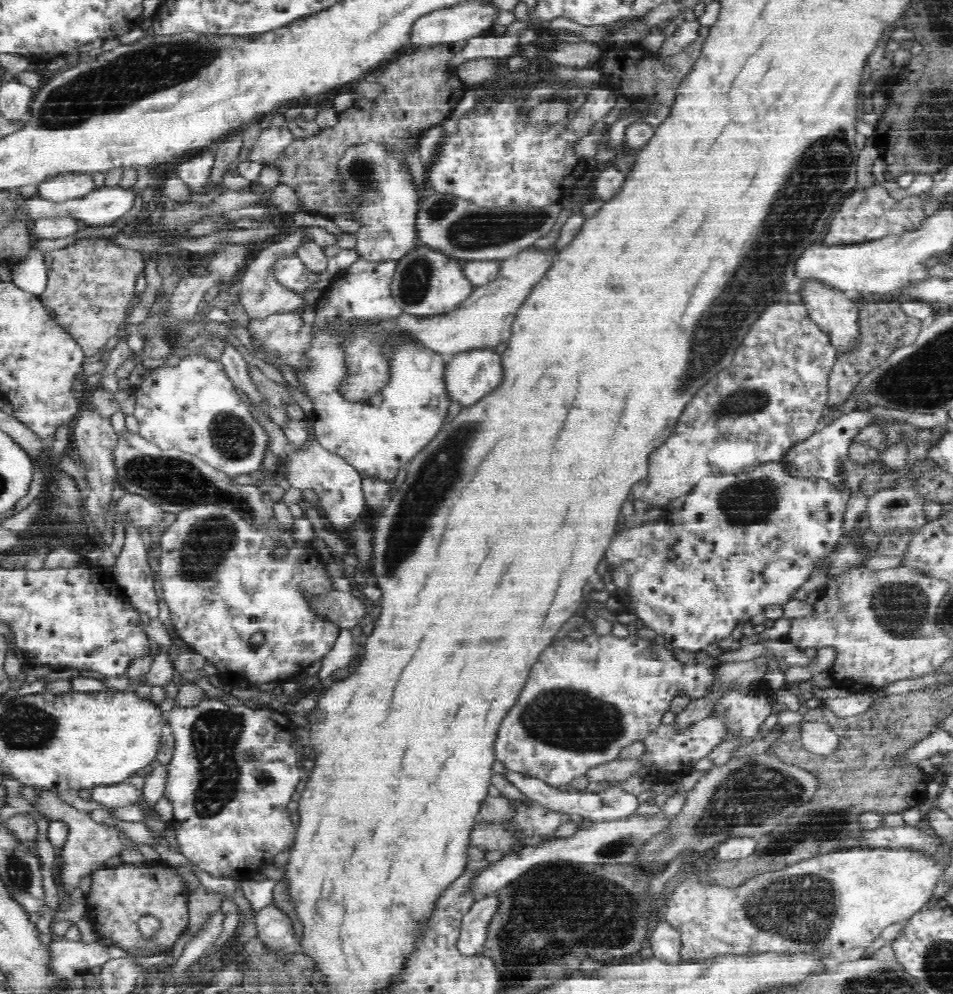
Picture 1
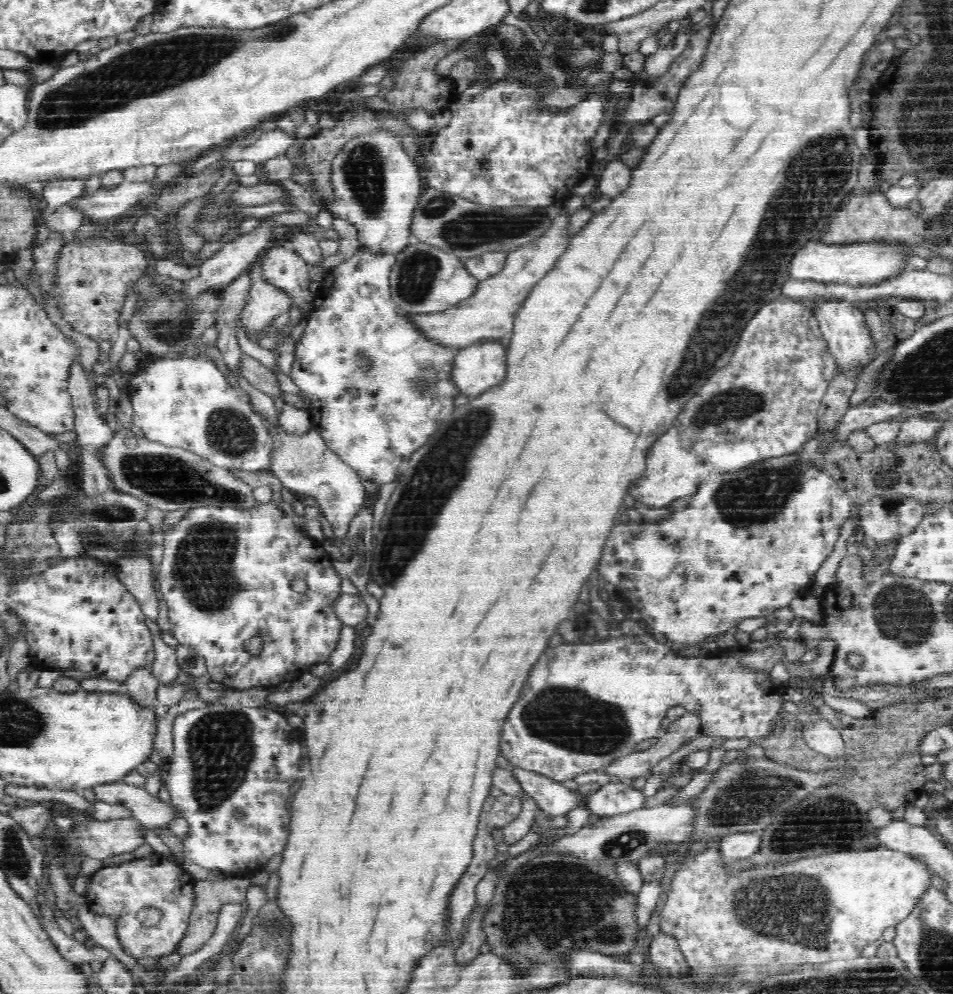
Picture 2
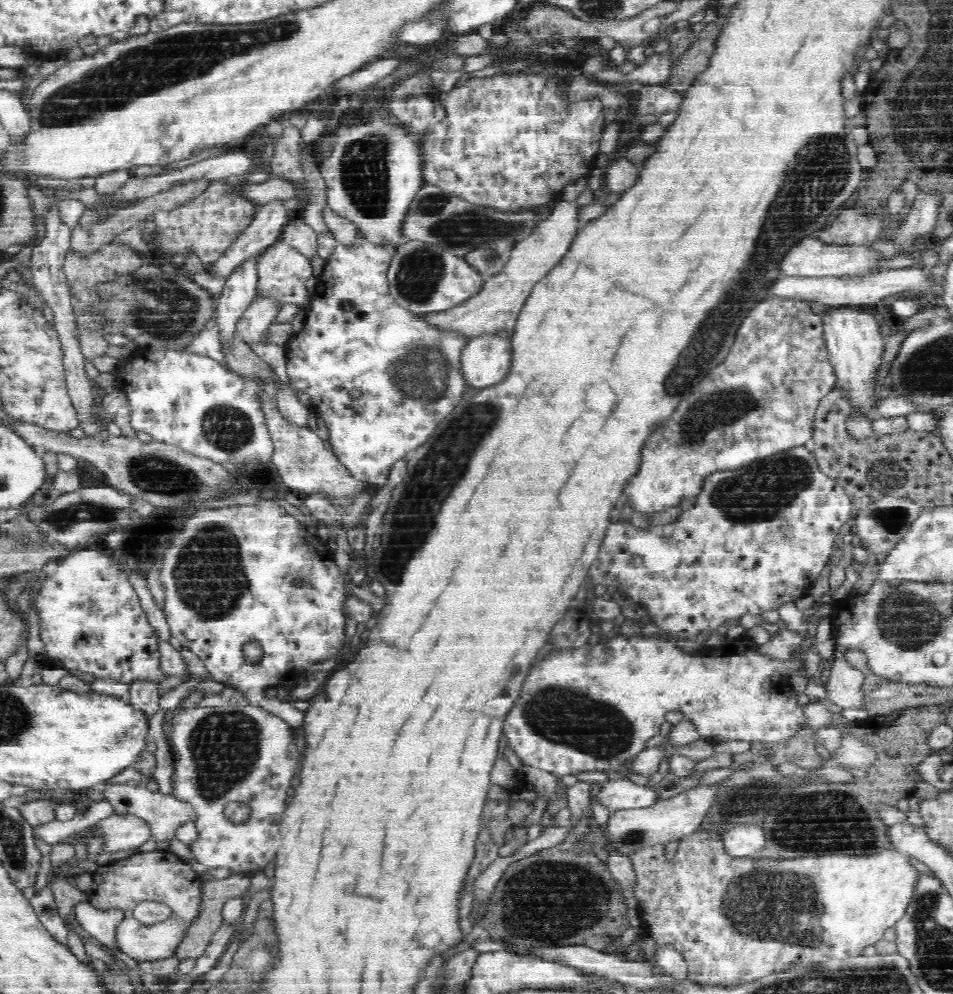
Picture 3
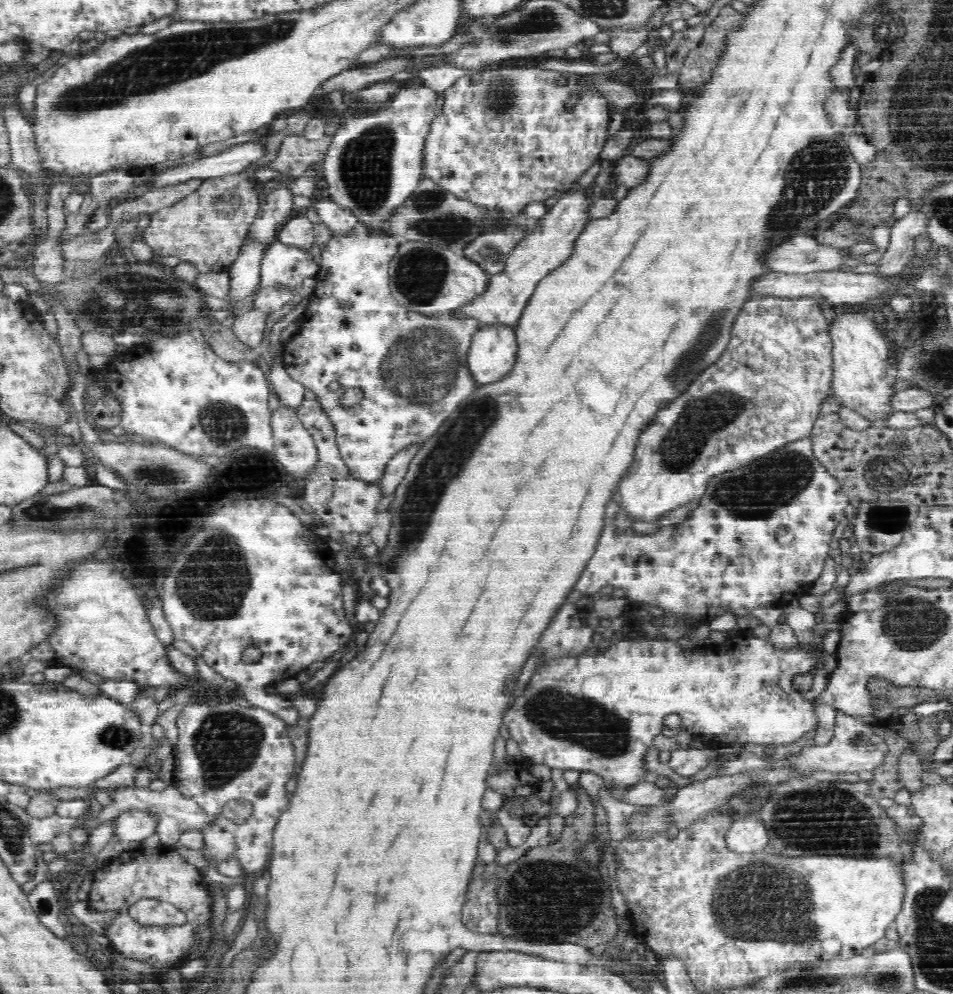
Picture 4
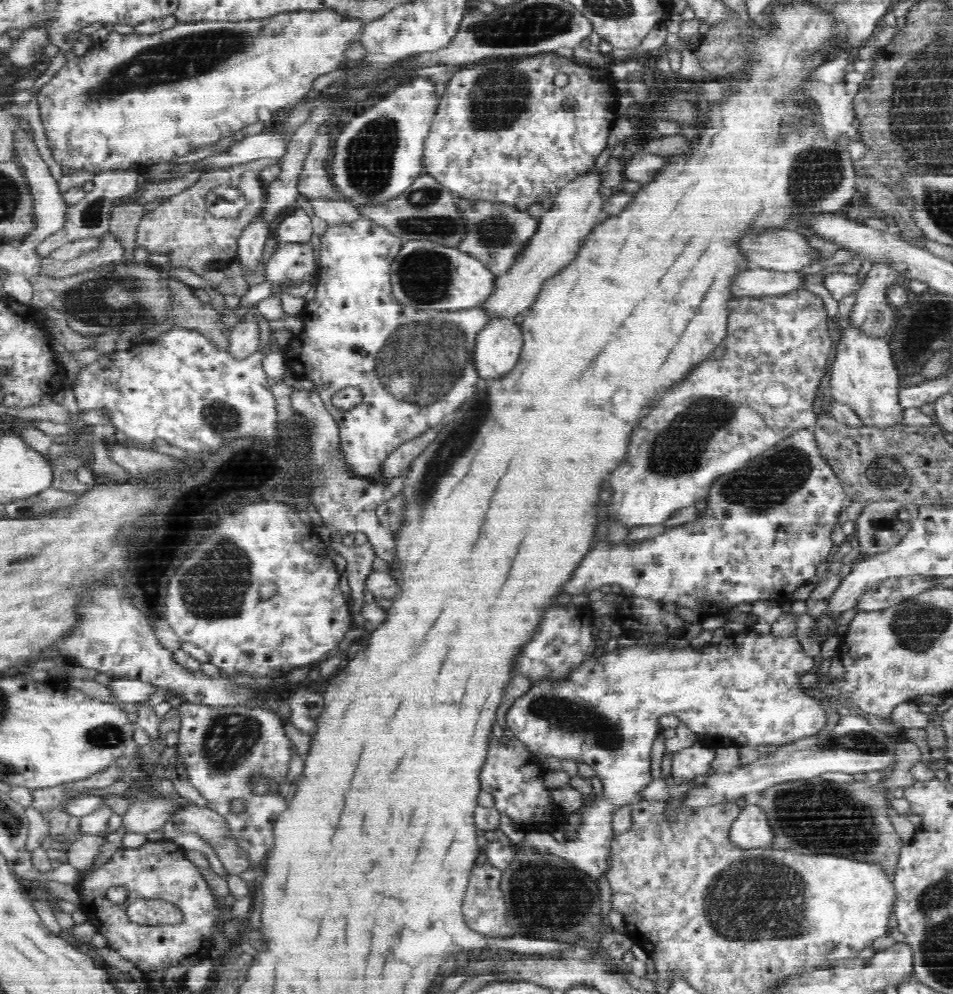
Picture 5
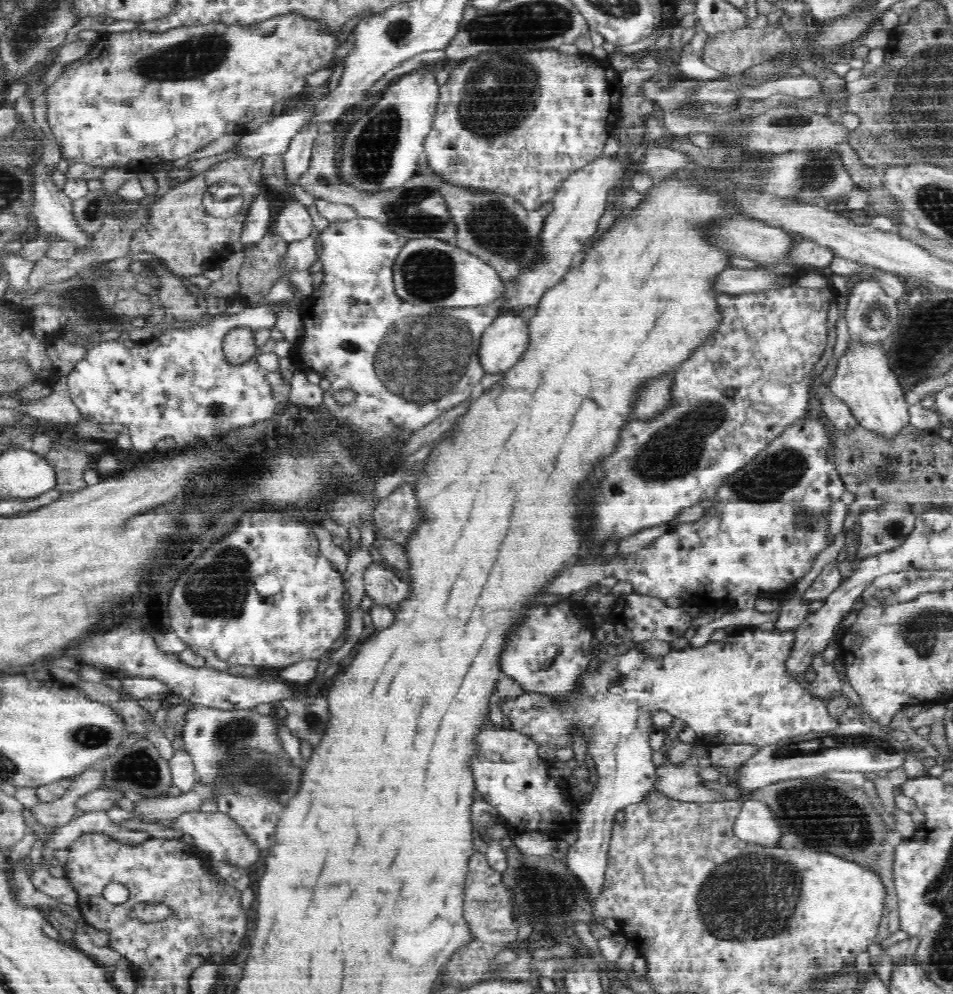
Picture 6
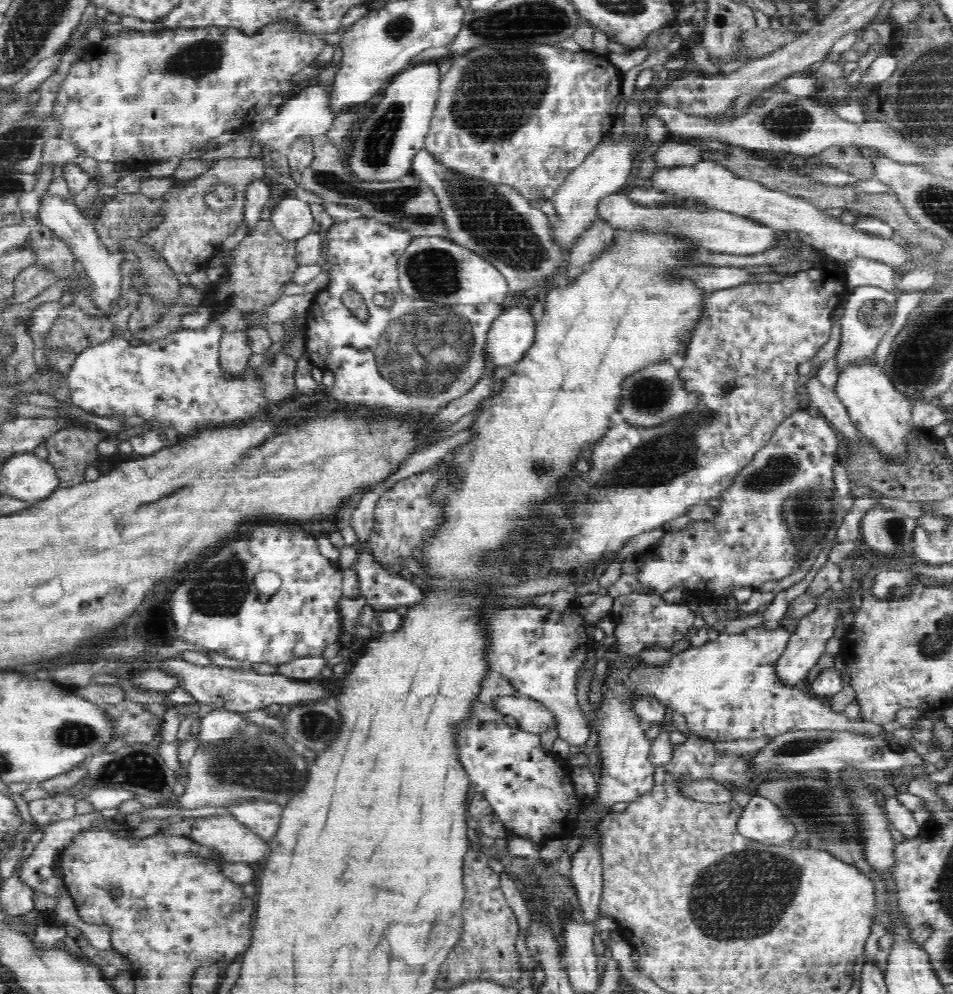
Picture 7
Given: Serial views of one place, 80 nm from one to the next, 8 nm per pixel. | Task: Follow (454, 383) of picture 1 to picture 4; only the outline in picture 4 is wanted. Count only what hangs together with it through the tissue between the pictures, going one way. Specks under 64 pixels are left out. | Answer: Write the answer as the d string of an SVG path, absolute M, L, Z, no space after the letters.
M503 322L484 325L476 332L467 357L479 386L500 381L513 369L519 353L516 333Z

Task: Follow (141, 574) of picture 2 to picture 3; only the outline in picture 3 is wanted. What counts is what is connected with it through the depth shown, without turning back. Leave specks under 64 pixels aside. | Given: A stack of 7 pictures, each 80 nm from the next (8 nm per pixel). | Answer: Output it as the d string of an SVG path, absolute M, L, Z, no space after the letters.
M138 573L127 574L129 581L134 585L136 592L138 593L142 610L146 615L146 618L150 621L150 624L154 627L154 632L158 635L161 641L170 640L172 631L170 630L166 615L157 605L150 591L146 588L146 582L138 575Z

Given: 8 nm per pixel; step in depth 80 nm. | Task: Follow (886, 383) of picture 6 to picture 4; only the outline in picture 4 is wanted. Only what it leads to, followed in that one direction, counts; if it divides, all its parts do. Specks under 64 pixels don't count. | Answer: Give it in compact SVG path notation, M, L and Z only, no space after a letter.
M858 313L837 316L830 329L833 342L830 390L834 400L860 414L871 425L890 422L898 412L892 407L892 398L896 394L894 384L898 378L888 375L890 343L886 343L870 319Z

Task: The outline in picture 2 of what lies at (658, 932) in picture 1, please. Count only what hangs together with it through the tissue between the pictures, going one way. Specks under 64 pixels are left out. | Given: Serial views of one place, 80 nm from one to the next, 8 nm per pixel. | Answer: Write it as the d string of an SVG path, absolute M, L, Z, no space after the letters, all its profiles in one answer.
M657 934L649 947L647 960L660 967L668 975L686 977L689 974L689 966L676 941Z

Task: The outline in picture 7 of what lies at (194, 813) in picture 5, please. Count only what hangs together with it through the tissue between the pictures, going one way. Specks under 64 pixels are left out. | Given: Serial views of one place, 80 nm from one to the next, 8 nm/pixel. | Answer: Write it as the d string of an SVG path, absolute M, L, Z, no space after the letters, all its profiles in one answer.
M230 814L197 818L189 836L215 846L228 863L255 863L271 853L268 840Z

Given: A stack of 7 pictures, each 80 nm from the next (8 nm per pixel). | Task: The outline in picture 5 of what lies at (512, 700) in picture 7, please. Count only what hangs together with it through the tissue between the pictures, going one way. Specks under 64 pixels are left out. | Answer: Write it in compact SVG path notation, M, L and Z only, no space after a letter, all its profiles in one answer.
M746 629L742 632L734 633L731 636L723 638L718 643L708 643L706 646L700 648L695 648L692 646L684 647L681 649L674 648L671 646L648 646L643 643L635 644L625 647L614 647L611 646L606 654L598 657L597 659L588 659L588 662L584 666L580 666L578 670L574 670L572 674L568 677L566 682L561 683L548 683L544 681L543 683L536 683L531 689L516 698L512 706L507 710L505 715L505 720L507 726L514 734L520 738L520 740L530 747L532 752L535 752L536 756L549 755L555 756L558 759L574 759L576 762L583 761L589 764L598 778L602 781L602 790L604 798L595 798L589 803L581 806L578 813L578 828L575 831L575 836L573 840L565 844L558 843L549 832L543 831L530 831L522 836L523 847L526 849L532 849L538 854L551 854L560 858L563 858L569 864L576 867L577 870L583 873L583 876L590 878L591 882L598 884L598 880L602 878L602 874L607 872L608 868L608 852L610 852L611 840L614 836L614 830L612 829L612 816L618 808L622 806L628 806L634 801L639 801L643 790L647 788L648 785L652 784L652 743L655 738L656 733L660 730L656 724L656 720L660 718L662 714L672 714L678 717L679 722L687 724L690 730L693 730L697 736L698 740L702 741L710 747L720 747L720 746L768 746L784 744L784 742L792 742L792 740L798 740L798 738L810 736L811 734L816 734L821 732L826 728L826 722L828 722L828 716L824 711L825 699L820 697L812 697L808 695L807 690L800 687L800 677L798 677L799 672L813 672L816 670L812 669L812 666L802 666L804 660L806 660L806 654L802 652L802 645L798 641L796 634L790 634L790 636L776 636L774 633L770 632L768 634L760 634L753 629Z

